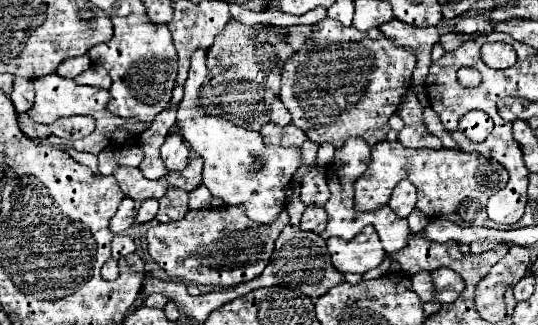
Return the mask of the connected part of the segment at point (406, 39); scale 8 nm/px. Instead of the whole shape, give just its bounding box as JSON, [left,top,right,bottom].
[381,18,439,88]

